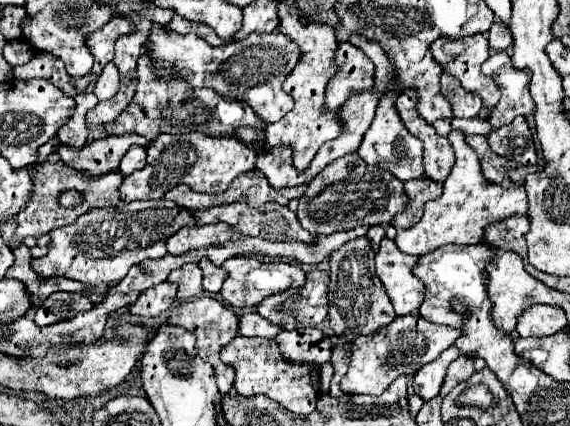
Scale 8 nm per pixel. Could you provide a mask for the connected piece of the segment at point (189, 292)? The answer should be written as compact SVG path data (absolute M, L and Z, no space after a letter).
M194 262L172 270L170 276L168 276L168 282L178 284L178 298L182 298L182 300L200 296L204 292L204 288L202 288L202 272L200 272L200 266L194 264Z

